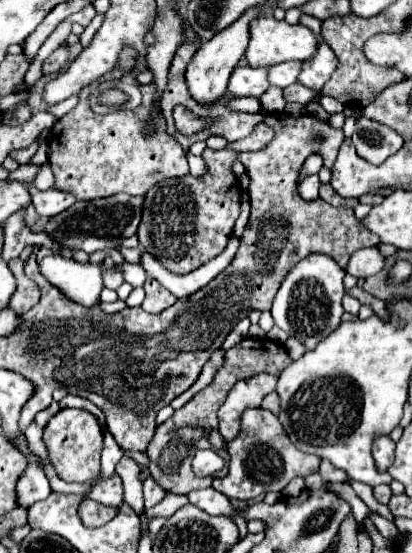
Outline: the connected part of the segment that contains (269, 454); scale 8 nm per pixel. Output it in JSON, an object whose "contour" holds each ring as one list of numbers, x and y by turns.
{"contour":[[246,409,242,413,240,419,240,433,228,443,228,453,230,453,230,471,226,477,222,479,214,479,212,487,216,491,222,491,224,495,228,495,230,499,242,499,242,501,250,501,256,499,258,495,264,495,268,491,282,491,294,477,306,477,308,473,318,471,318,463,320,459,316,455,306,455,302,451,298,451,290,439,286,439,286,431,282,431,282,425,278,423,278,417,272,411,266,409]]}

